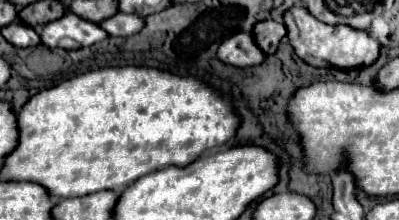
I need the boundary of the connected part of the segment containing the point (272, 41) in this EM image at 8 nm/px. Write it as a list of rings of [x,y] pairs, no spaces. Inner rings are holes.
[[[266,19],[266,21],[260,21],[260,23],[254,25],[256,43],[260,45],[260,49],[264,49],[266,55],[276,53],[278,45],[280,45],[280,39],[284,35],[286,35],[286,27],[282,23],[272,21],[272,19]]]

